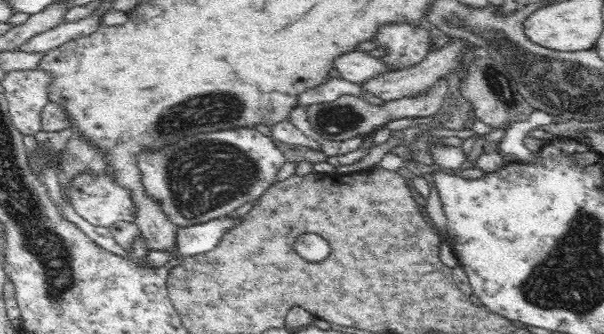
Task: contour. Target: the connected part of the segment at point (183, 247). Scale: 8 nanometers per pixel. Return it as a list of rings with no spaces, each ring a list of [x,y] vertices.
[[[220,219],[210,221],[208,225],[197,225],[196,227],[177,227],[177,253],[182,256],[202,255],[212,251],[226,229],[238,225],[238,219]]]

